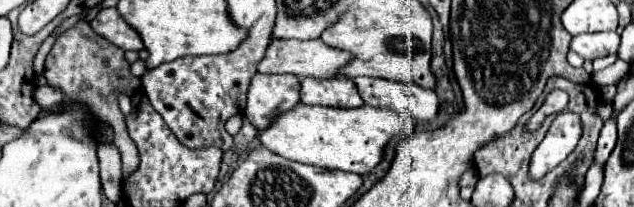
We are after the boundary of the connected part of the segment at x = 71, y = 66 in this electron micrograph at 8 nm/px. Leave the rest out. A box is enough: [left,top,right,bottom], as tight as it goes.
[44,20,140,180]

